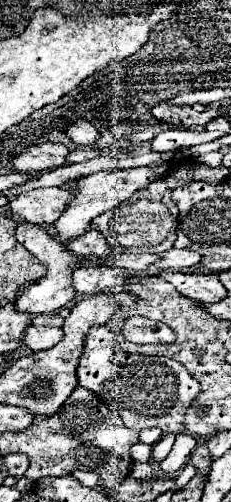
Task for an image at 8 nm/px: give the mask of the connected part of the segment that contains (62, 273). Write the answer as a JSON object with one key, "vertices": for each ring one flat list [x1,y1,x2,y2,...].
{"vertices":[[20,221,18,225,18,231,16,231,16,239,36,257,40,259,48,271,42,279,30,283,22,295,16,299,16,309,18,311,28,311,32,315,38,315,38,313,58,313,60,309,72,305,72,301,76,299,76,291,72,291,72,271,76,269,76,259,72,257,74,253,66,251,56,239,52,239,42,227,36,227,32,223,24,223]]}

